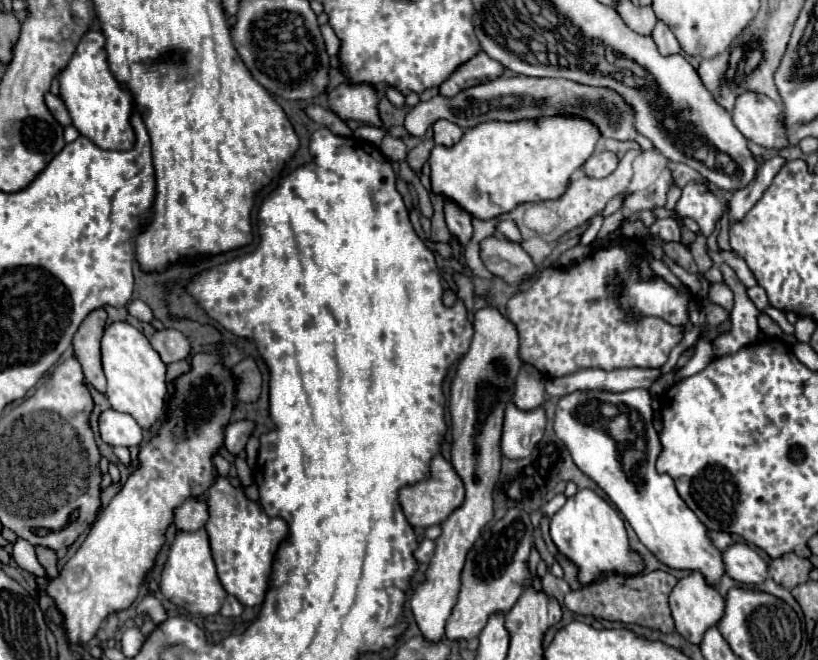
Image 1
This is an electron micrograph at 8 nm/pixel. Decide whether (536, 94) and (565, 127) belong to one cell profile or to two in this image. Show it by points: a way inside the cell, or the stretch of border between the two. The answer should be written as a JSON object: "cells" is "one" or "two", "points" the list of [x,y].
{"cells":"two","points":[[466,131],[484,122],[538,120],[539,117],[565,114],[569,117],[583,117],[589,120],[596,126],[598,132],[601,133],[601,140]]}

